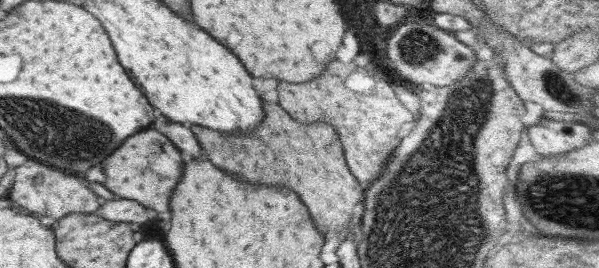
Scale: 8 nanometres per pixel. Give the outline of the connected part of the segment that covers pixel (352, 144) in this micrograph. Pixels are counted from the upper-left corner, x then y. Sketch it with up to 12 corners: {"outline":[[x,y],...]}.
{"outline":[[335,60],[281,82],[297,122],[335,128],[367,190],[411,111],[389,81]]}

